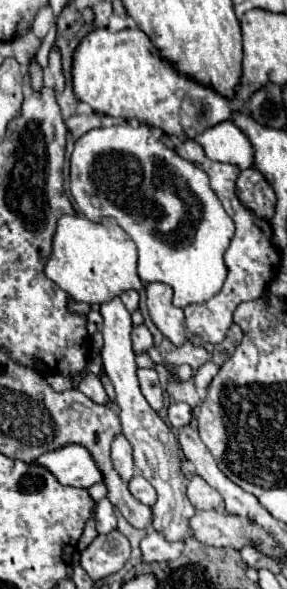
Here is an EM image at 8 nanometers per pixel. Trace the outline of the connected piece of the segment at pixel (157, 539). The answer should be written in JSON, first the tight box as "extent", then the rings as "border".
{"extent":[141,530,185,562],"border":[[[147,530],[147,536],[141,540],[141,552],[143,552],[143,562],[169,562],[179,558],[183,552],[185,542],[167,542],[163,534],[157,530]]]}

